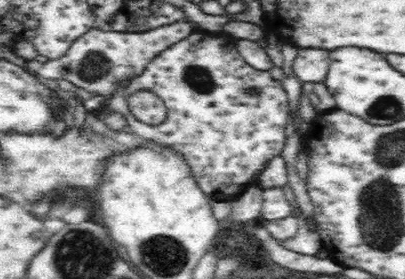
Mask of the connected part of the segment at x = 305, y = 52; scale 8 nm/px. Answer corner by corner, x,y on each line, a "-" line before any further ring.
317,47
299,48
298,50
292,64
294,75
301,82
323,82
331,63
332,51

